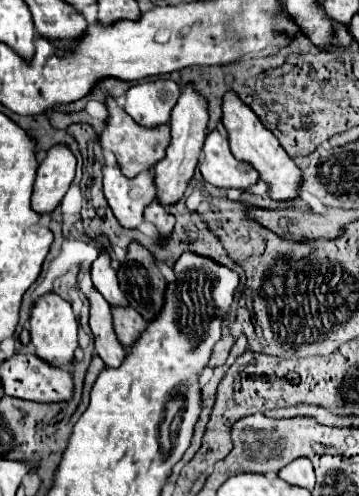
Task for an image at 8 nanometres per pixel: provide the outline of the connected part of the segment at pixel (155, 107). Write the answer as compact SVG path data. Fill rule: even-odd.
M171 79L137 83L125 95L125 113L141 127L153 129L167 125L179 93L179 85Z

